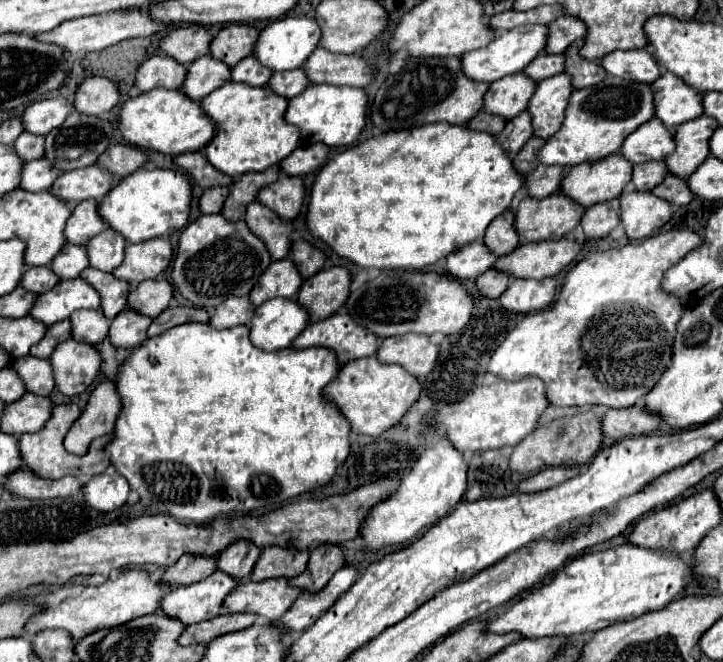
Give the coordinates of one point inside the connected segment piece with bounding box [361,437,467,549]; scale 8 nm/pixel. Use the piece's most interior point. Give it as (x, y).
(433, 487)

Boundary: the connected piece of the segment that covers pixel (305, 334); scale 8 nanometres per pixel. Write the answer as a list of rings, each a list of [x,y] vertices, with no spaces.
[[[335,313],[329,319],[307,325],[293,341],[293,349],[309,349],[309,347],[325,347],[337,355],[339,365],[345,365],[351,359],[375,355],[379,339],[361,329],[353,317],[347,313]]]

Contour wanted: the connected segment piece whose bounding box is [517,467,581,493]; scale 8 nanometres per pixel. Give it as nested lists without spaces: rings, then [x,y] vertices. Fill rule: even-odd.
[[[547,467],[547,469],[541,469],[535,475],[529,475],[529,477],[521,479],[517,483],[517,491],[521,491],[521,493],[545,491],[545,489],[551,489],[551,487],[555,487],[555,485],[571,479],[579,471],[581,471],[579,467],[551,467],[551,469]]]

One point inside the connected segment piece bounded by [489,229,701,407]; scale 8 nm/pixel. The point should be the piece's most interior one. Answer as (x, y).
(606, 338)

